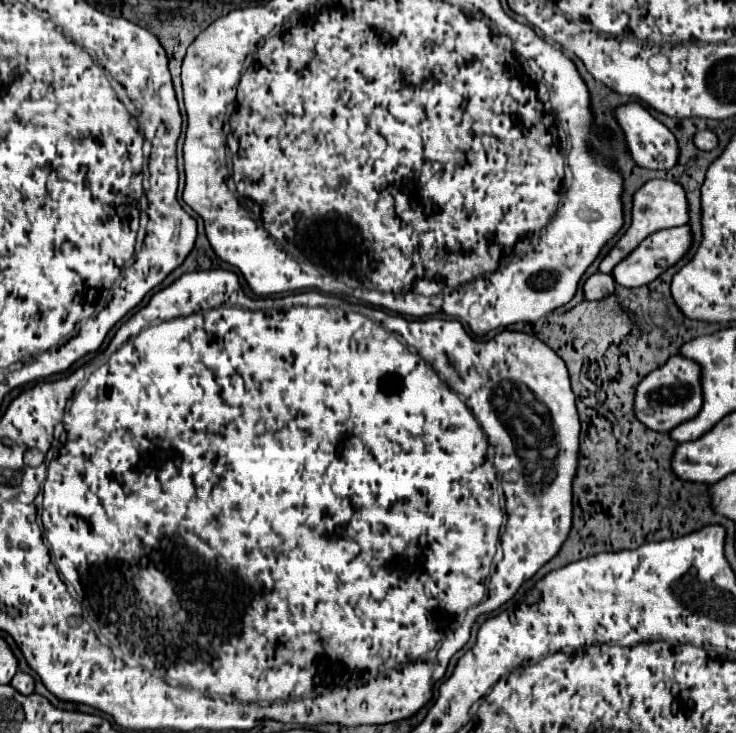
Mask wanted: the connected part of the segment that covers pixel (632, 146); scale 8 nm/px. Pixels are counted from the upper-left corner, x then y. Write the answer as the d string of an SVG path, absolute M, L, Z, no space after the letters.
M636 102L624 104L616 110L616 120L624 130L628 150L638 166L650 168L650 170L670 170L676 166L678 156L680 156L680 146L678 146L676 136L662 122L658 122L646 108L642 108Z

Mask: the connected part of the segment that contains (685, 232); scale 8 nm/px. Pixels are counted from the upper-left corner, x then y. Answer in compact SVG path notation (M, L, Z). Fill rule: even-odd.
M680 226L680 228L666 228L664 232L656 232L652 236L648 236L644 242L640 242L640 246L630 252L624 262L620 262L612 274L616 284L622 284L626 288L636 288L636 286L644 286L650 284L652 280L656 280L660 274L664 274L670 266L674 266L692 246L692 230L690 226Z

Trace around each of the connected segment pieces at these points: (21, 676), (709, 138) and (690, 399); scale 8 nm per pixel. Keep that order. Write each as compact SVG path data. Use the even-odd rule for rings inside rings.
M18 672L12 682L10 682L20 694L32 694L34 692L34 678L30 674L24 674L24 672Z
M704 130L704 132L698 132L694 136L694 144L700 148L700 150L712 150L718 146L718 136L710 130Z
M678 354L672 356L662 368L650 372L636 390L636 416L650 430L670 432L678 424L692 420L702 408L702 372L700 364Z

